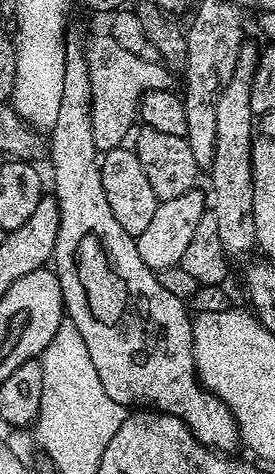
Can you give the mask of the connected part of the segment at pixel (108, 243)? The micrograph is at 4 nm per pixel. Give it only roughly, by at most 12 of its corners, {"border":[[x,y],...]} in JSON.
{"border":[[85,36],[49,130],[53,271],[105,394],[224,454],[192,313],[109,210]]}

